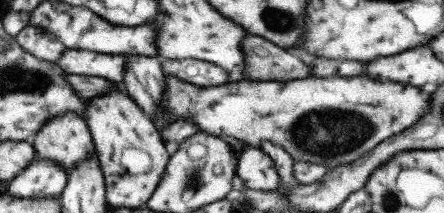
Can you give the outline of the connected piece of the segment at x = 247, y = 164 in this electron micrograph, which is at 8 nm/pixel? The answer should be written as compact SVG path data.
M238 146L236 173L244 186L254 191L276 191L281 186L274 161L259 148Z

